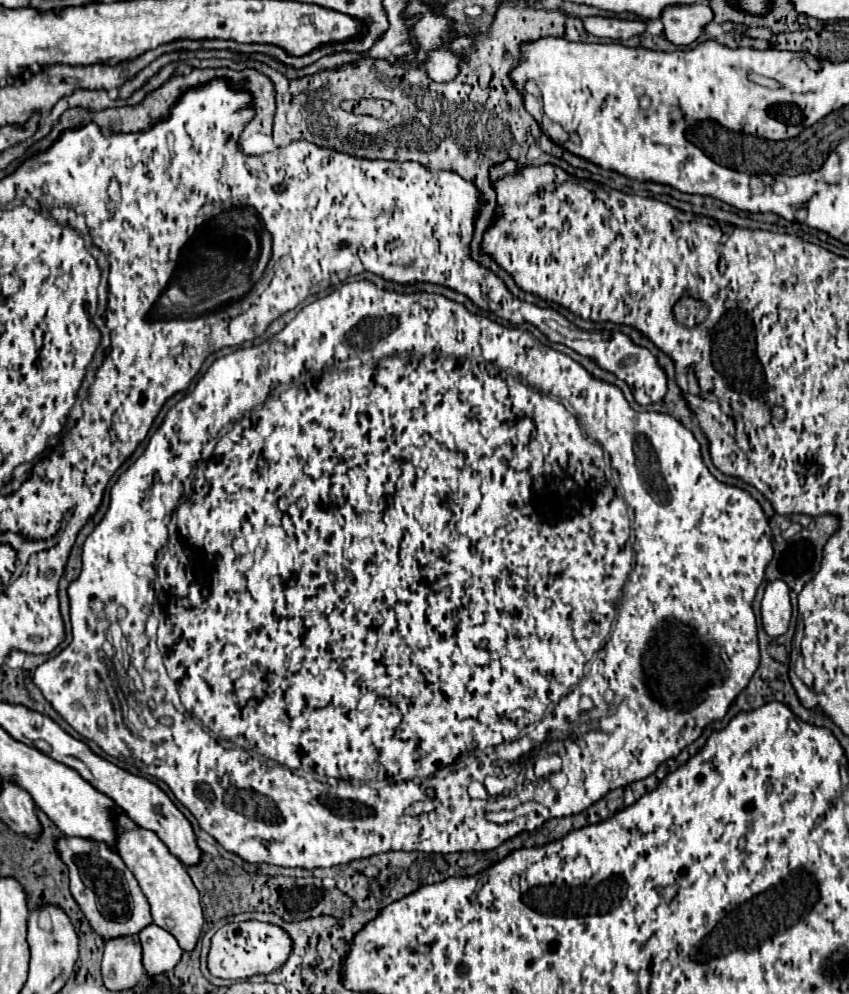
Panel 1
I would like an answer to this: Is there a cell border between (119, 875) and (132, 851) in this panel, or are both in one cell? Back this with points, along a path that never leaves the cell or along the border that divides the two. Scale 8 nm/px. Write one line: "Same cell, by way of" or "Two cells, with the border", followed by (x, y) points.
Two cells, with the border (115, 850), (122, 857), (126, 867), (134, 874), (135, 880), (140, 884), (140, 889), (144, 892), (151, 907), (153, 922)

